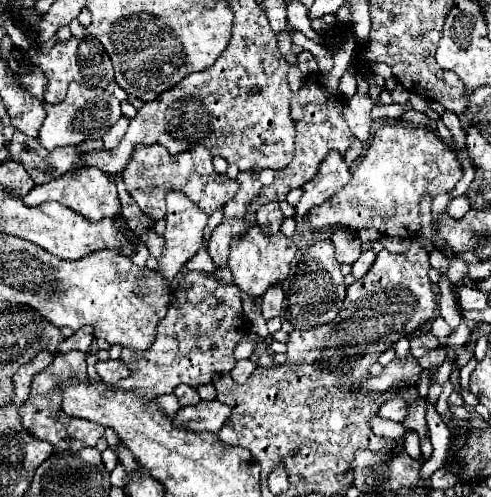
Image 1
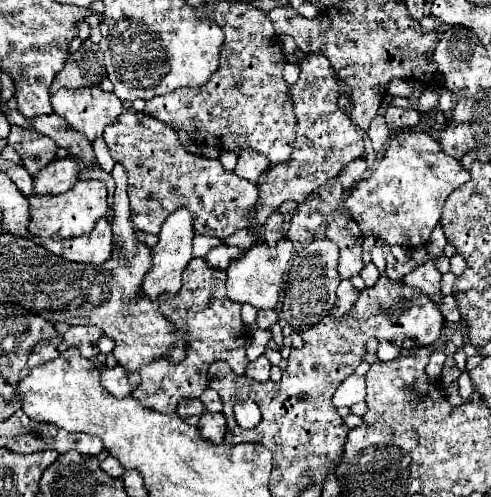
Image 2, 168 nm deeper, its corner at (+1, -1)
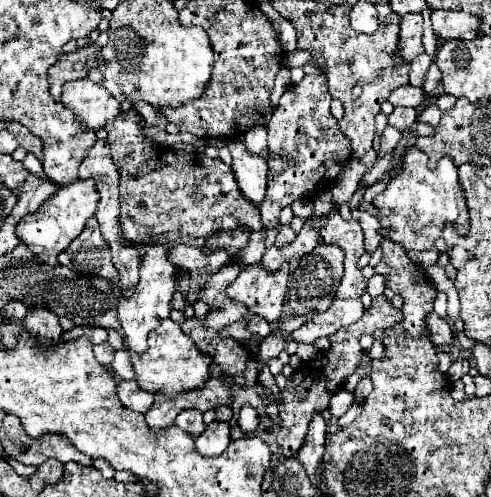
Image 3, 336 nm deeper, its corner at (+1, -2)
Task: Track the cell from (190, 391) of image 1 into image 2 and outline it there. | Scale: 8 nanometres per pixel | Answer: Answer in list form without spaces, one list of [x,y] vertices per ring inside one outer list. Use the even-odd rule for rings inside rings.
[[[187,398],[187,402],[179,402],[177,406],[177,414],[187,418],[187,416],[193,416],[193,414],[201,414],[203,412],[203,404],[199,398]]]

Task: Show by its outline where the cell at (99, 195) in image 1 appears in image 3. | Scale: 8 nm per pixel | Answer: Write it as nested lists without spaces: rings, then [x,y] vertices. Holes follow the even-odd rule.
[[[91,179],[61,187],[47,203],[43,203],[43,207],[39,211],[23,217],[17,223],[15,235],[33,251],[35,257],[39,257],[47,265],[55,265],[57,255],[67,249],[67,245],[83,231],[87,219],[95,215],[97,201],[99,201],[99,193],[97,193],[95,181],[91,181]]]

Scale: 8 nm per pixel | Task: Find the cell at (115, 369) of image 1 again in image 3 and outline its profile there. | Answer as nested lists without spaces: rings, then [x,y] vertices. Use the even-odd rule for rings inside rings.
[[[119,381],[117,383],[117,397],[119,401],[139,413],[145,413],[153,405],[153,395],[143,391],[137,381]]]

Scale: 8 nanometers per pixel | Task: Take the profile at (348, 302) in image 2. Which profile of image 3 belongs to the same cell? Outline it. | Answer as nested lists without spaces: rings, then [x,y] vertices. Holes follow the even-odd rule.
[[[335,299],[327,311],[317,313],[309,323],[293,331],[293,341],[313,343],[317,337],[329,337],[341,327],[353,325],[363,315],[363,311],[361,299]]]

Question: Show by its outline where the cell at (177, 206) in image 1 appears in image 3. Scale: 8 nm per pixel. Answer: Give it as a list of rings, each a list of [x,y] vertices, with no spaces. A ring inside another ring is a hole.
[[[145,243],[143,245],[145,255],[139,263],[139,283],[135,287],[135,293],[129,299],[119,301],[119,321],[125,331],[127,347],[135,353],[147,351],[147,335],[159,325],[159,319],[169,317],[171,313],[171,299],[175,295],[175,265],[169,261],[169,249],[171,243]]]

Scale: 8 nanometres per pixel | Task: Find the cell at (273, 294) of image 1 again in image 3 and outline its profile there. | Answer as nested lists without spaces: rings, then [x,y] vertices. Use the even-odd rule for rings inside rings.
[[[253,315],[249,321],[249,331],[257,333],[261,337],[267,337],[271,333],[271,325],[265,319],[259,319],[259,315]]]

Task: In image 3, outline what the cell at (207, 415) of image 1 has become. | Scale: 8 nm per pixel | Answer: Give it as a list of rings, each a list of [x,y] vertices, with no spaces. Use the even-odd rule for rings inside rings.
[[[213,421],[211,425],[205,427],[203,435],[195,439],[195,447],[199,449],[201,455],[219,455],[227,449],[229,445],[229,423],[223,421]]]

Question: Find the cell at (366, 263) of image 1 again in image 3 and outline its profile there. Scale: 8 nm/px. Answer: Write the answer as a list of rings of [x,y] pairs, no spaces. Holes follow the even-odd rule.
[[[373,275],[371,279],[369,279],[369,283],[367,283],[367,291],[369,291],[369,295],[371,297],[379,297],[379,295],[383,295],[383,289],[385,289],[385,277],[383,275]]]

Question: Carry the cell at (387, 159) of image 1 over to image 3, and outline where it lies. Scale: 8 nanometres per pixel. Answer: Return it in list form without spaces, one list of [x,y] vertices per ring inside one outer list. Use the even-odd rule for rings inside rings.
[[[409,145],[407,151],[399,157],[397,171],[389,179],[385,191],[371,201],[371,205],[379,213],[379,233],[385,239],[399,243],[405,251],[433,249],[433,243],[441,237],[441,229],[447,221],[457,223],[459,235],[467,235],[469,231],[465,195],[457,179],[455,163],[451,161],[451,157],[439,159],[435,169],[429,169],[427,163],[427,155],[415,145]]]

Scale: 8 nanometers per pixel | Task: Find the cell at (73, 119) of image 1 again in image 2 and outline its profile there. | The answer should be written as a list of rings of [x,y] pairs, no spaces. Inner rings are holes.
[[[87,86],[87,88],[75,88],[75,90],[59,90],[51,96],[51,104],[55,114],[65,118],[75,130],[83,132],[89,140],[95,140],[103,134],[103,128],[107,124],[117,122],[117,118],[123,114],[123,104],[113,92],[103,92],[99,86]]]

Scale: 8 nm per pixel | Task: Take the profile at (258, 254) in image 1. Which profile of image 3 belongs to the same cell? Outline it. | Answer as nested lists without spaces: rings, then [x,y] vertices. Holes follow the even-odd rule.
[[[261,263],[245,267],[227,287],[227,297],[247,305],[249,311],[273,323],[283,313],[289,273],[291,263],[285,263],[279,271],[267,271]]]

